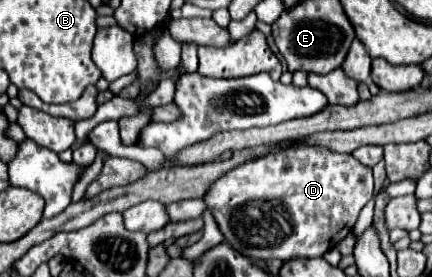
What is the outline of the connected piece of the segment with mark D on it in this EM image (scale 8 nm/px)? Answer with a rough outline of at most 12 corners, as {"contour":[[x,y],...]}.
{"contour":[[299,146],[203,196],[251,260],[323,256],[371,198],[371,168]]}

